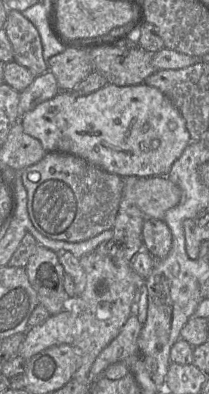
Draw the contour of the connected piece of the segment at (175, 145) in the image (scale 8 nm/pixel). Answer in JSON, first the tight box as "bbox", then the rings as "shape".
{"bbox":[21,83,192,178],"shape":[[[145,83],[132,86],[107,84],[86,96],[60,91],[21,116],[26,134],[38,139],[46,152],[60,152],[81,157],[91,164],[122,178],[167,176],[174,162],[192,142],[186,121],[178,108],[159,89]]]}

